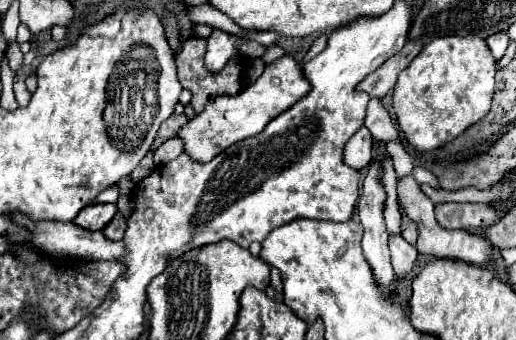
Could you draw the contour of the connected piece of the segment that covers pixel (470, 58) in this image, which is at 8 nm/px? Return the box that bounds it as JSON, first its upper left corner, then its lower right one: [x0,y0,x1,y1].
[394,36,496,152]

